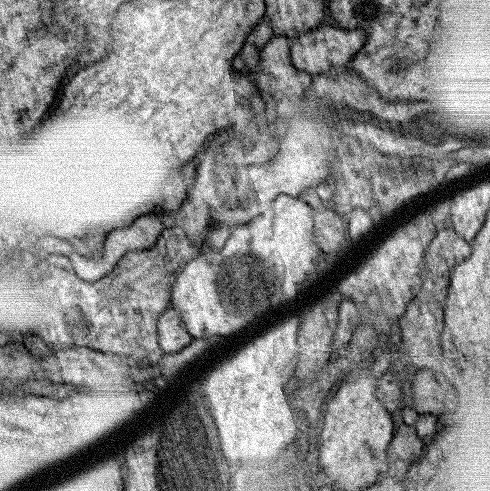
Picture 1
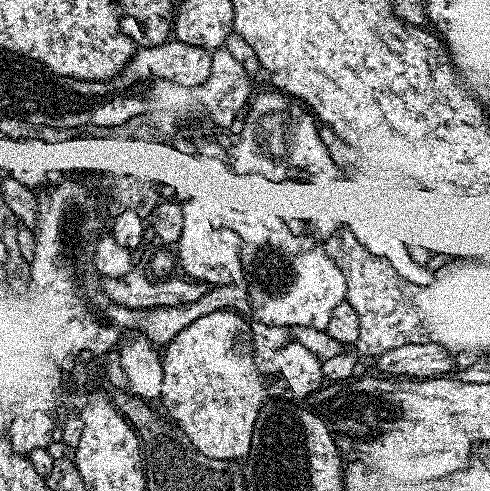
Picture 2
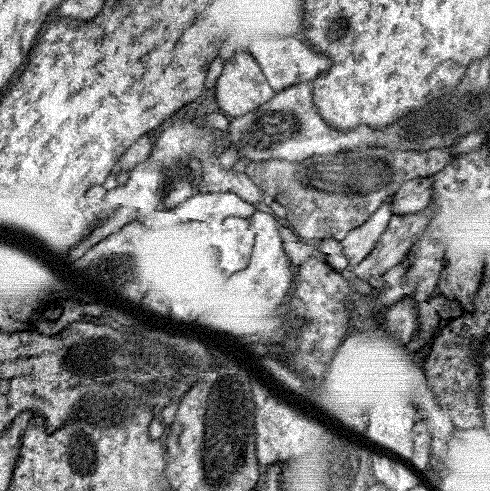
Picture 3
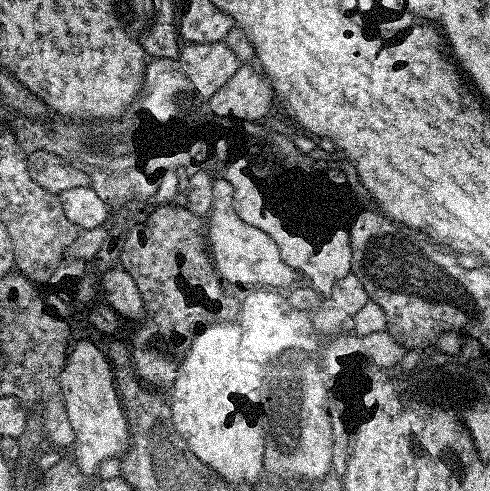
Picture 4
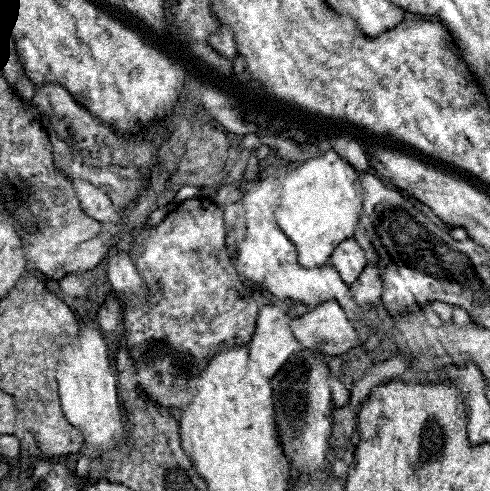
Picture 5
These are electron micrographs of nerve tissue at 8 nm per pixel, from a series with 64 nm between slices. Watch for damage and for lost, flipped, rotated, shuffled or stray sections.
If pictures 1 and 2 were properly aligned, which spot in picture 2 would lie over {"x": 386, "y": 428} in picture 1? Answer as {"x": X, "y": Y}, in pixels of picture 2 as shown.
{"x": 81, "y": 460}

